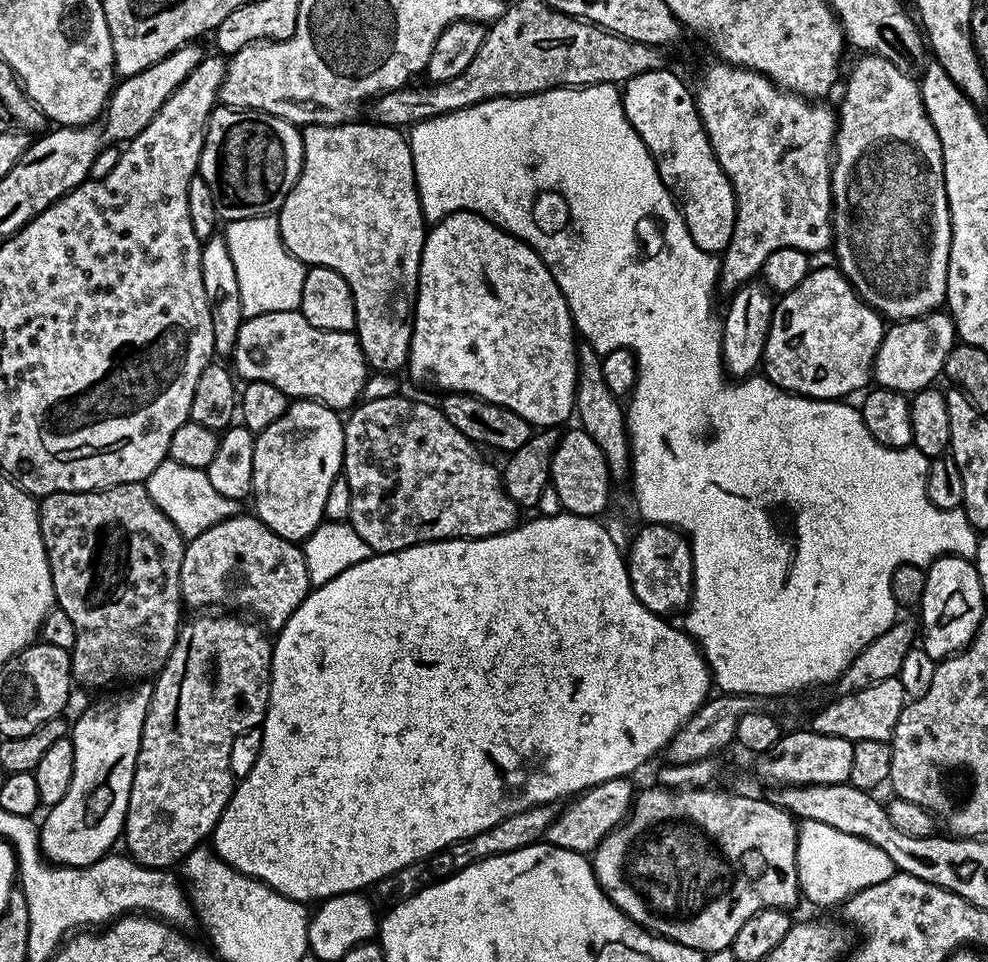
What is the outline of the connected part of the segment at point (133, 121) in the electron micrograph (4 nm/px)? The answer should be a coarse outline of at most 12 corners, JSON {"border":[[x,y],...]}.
{"border":[[183,44],[123,77],[102,113],[109,141],[150,126],[205,49]]}

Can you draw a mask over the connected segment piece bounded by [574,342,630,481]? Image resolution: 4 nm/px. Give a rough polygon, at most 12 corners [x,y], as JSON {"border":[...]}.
{"border":[[576,345],[575,419],[630,476],[626,408],[602,379],[601,353]]}

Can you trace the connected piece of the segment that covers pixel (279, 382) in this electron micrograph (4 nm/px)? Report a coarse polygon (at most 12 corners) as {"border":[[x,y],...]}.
{"border":[[298,310],[247,317],[241,381],[351,409],[370,377],[355,331]]}

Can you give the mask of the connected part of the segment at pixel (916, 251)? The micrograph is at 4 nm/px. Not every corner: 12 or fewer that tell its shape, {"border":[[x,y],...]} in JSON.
{"border":[[864,54],[838,107],[835,263],[889,321],[946,298],[920,85]]}

